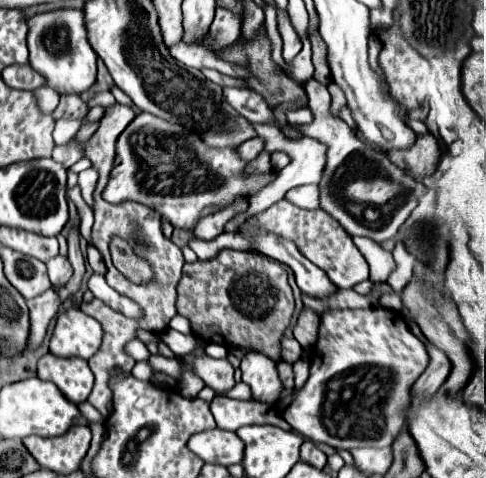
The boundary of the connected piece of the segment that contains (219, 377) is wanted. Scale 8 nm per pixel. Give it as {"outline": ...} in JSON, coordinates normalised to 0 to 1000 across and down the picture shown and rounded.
{"outline":[[[377,743],[368,747],[381,764],[389,764],[405,789],[422,797],[442,822],[459,822],[484,805],[479,768],[467,751],[438,751],[430,743]]]}

